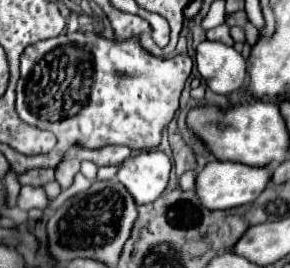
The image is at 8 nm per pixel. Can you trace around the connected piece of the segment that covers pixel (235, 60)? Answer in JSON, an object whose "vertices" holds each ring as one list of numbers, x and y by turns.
{"vertices":[[200,42,196,48,196,66,206,86,216,94,228,96,244,86,246,60,222,42]]}

